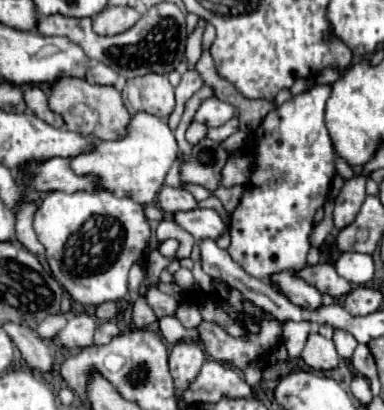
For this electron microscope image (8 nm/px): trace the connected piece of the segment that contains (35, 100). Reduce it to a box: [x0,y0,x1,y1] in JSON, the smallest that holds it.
[24,86,64,128]

